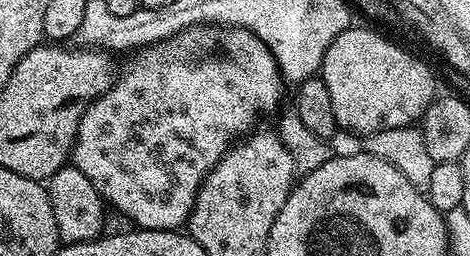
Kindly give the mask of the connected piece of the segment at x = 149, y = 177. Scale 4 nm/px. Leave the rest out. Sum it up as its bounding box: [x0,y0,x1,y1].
[73,24,285,232]

